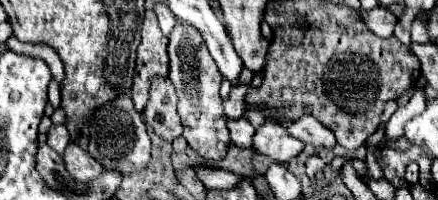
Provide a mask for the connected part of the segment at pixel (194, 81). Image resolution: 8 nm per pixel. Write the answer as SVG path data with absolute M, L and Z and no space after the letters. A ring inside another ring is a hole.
M178 22L170 34L168 42L168 56L170 56L170 74L176 94L178 94L178 114L182 118L182 136L186 138L188 146L198 152L206 166L214 166L214 162L220 162L230 146L230 136L226 128L226 116L222 110L222 98L220 98L220 80L222 74L218 74L218 66L214 66L214 58L210 58L210 52L206 50L206 44L202 42L202 34L194 30L194 26Z

